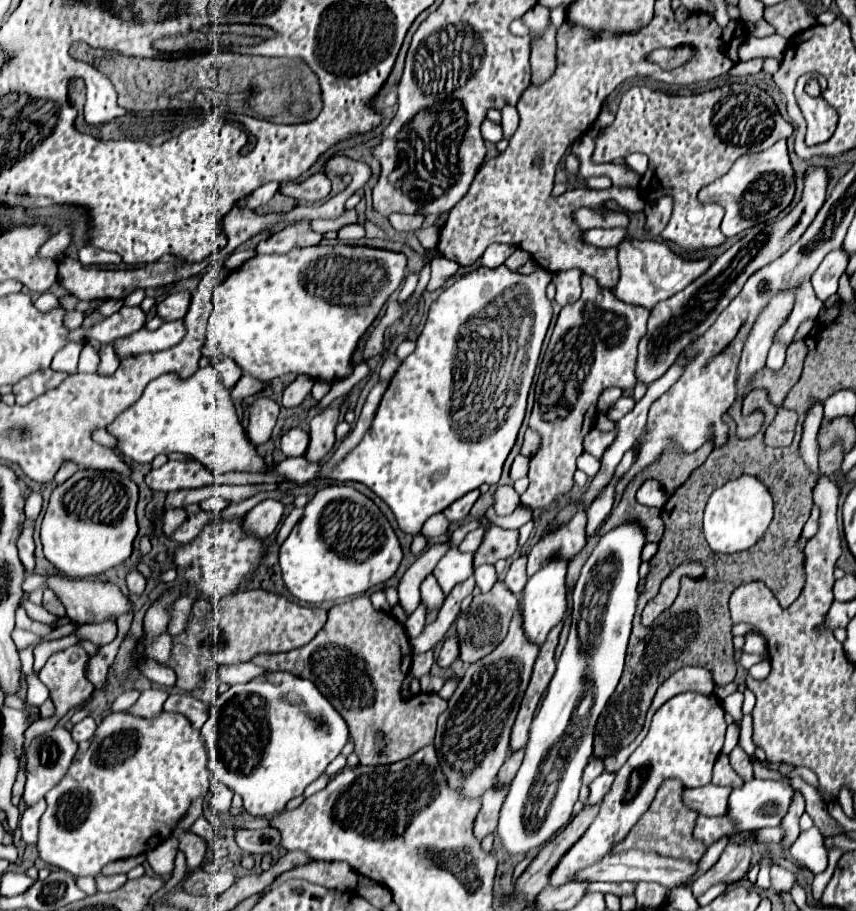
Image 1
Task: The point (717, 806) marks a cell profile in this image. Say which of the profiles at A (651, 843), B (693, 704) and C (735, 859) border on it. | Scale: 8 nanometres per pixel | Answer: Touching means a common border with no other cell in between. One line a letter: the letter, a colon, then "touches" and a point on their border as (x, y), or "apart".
A: touches (685, 805)
B: touches (698, 786)
C: apart

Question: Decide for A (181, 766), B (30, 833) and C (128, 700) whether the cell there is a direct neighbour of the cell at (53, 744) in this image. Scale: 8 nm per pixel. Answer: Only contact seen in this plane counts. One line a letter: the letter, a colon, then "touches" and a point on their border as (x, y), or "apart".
A: touches (66, 773)
B: touches (36, 802)
C: apart

